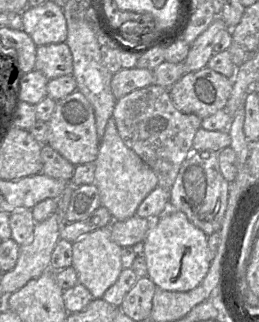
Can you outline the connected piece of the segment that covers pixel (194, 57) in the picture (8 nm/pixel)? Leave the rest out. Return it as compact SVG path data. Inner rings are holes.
M215 18L208 28L190 44L189 53L183 62L185 73L198 71L207 66L214 54L214 38L222 30L228 30L228 27L221 18Z

